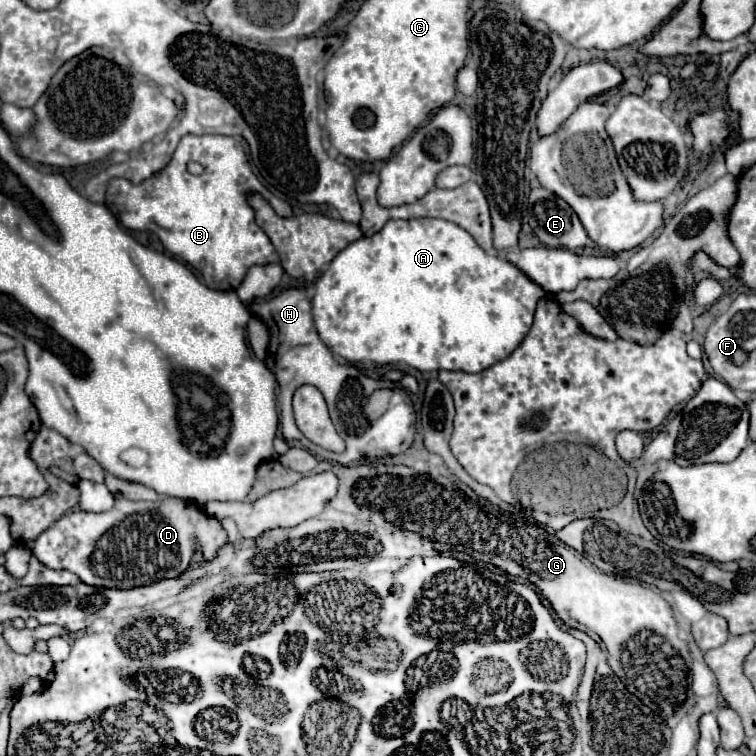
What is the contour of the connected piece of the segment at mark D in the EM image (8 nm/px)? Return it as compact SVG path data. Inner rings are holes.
M117 496L109 512L71 510L33 542L31 552L47 568L69 570L85 584L127 590L179 576L191 564L195 542L203 546L205 558L213 558L215 550L227 542L219 520L205 514L197 504L181 498L131 502Z

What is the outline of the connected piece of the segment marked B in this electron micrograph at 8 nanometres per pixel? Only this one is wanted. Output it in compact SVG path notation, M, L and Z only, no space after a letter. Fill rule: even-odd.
M205 134L205 136L183 136L169 166L159 172L157 176L145 180L143 184L135 186L131 182L127 182L125 178L113 178L109 182L109 188L107 188L107 208L117 216L117 220L129 228L129 230L153 230L161 244L177 258L185 260L187 264L191 264L193 268L197 268L201 274L203 274L203 280L209 288L213 290L235 290L247 268L253 265L264 265L271 262L279 262L279 256L269 240L269 236L255 224L255 218L253 218L253 210L251 206L247 206L247 200L245 200L245 190L255 190L259 192L275 210L277 216L281 218L291 218L293 212L291 212L291 206L283 200L279 200L277 196L273 196L259 180L257 176L251 172L249 168L249 162L247 162L247 156L243 152L243 146L241 142L237 142L233 136L219 136L219 134ZM191 160L197 160L205 172L201 176L193 176L187 172L187 164Z

